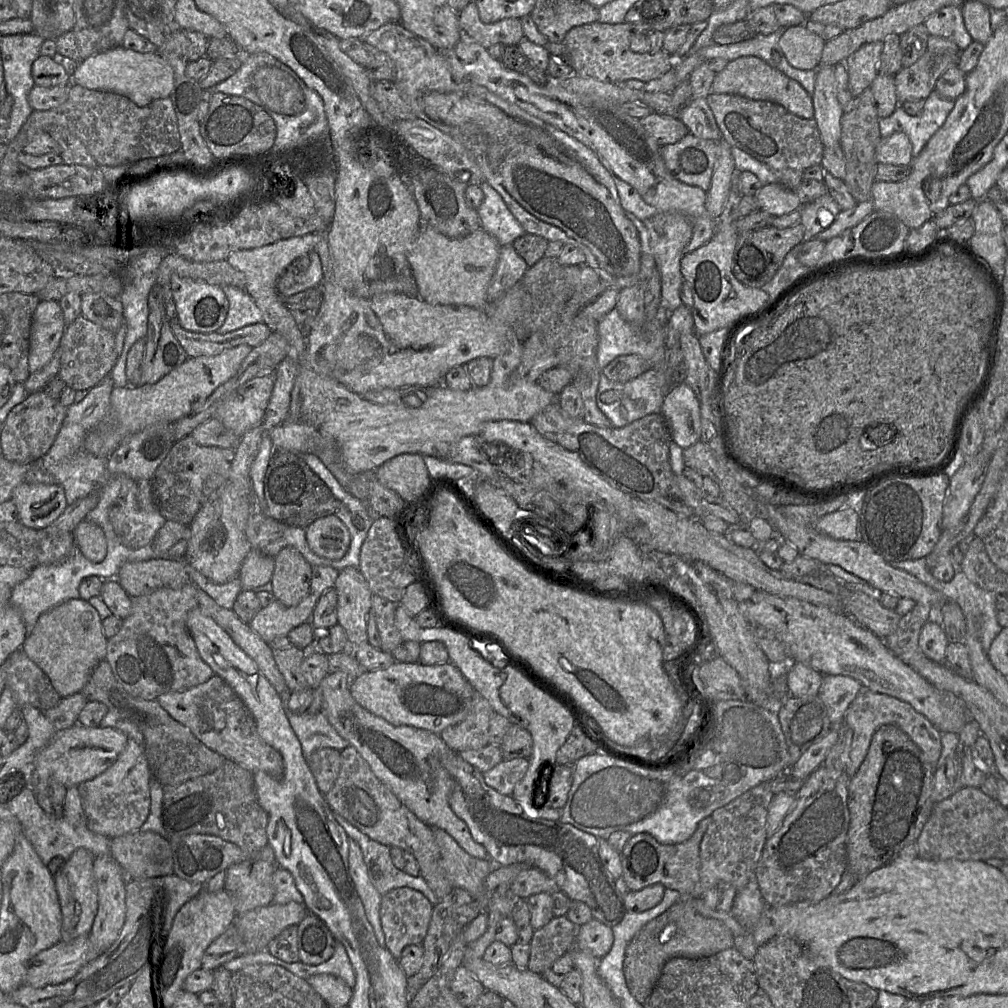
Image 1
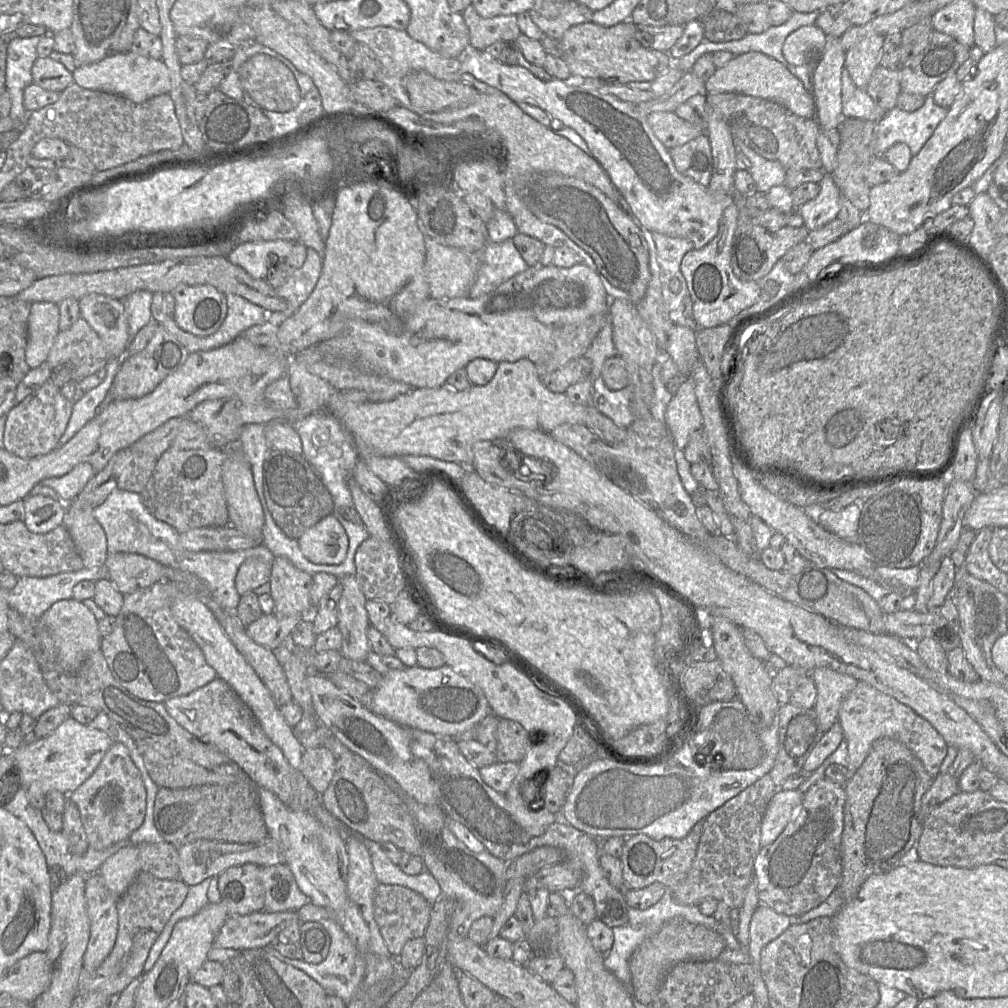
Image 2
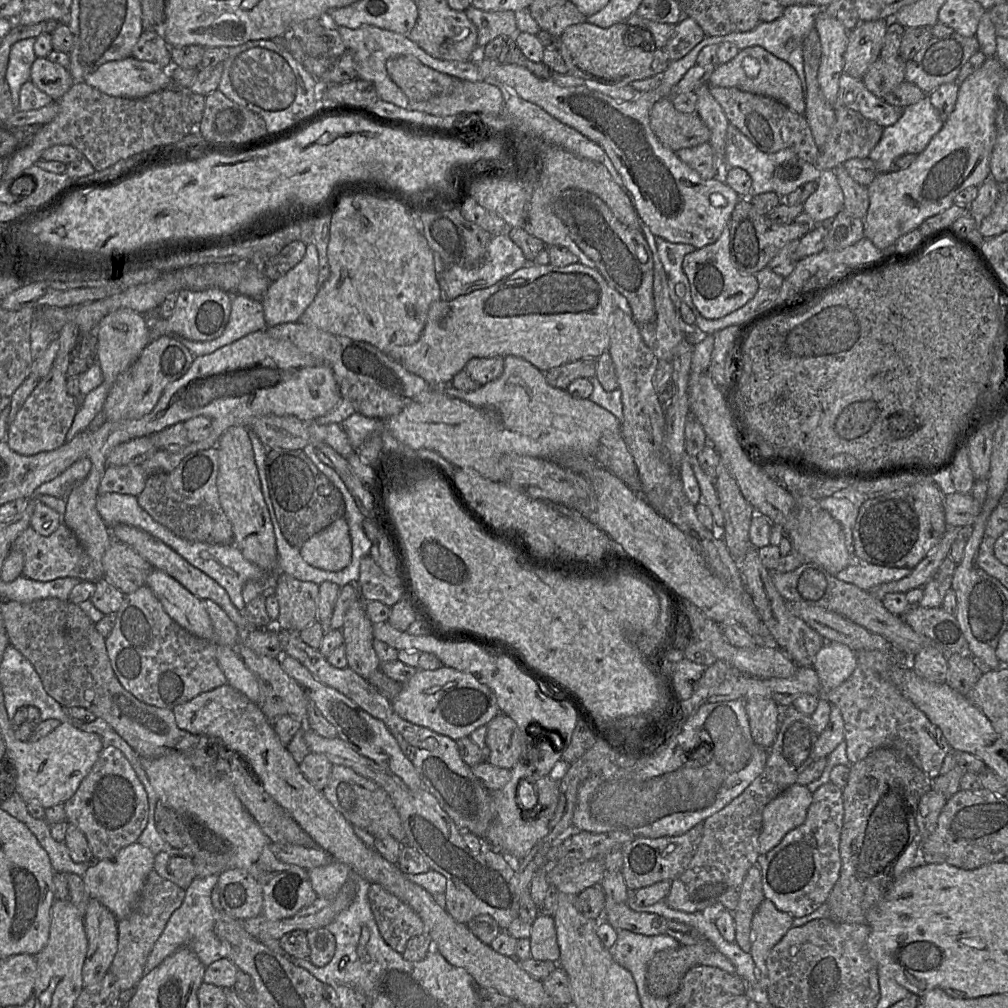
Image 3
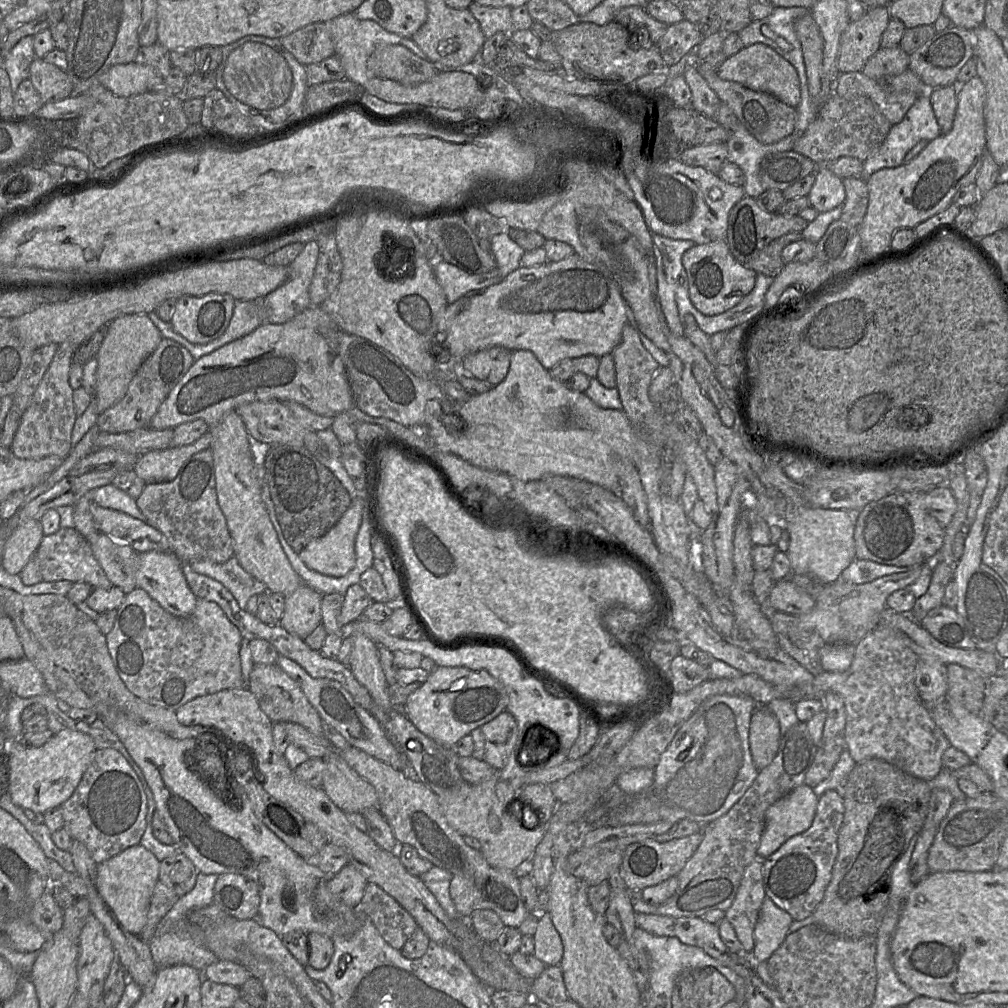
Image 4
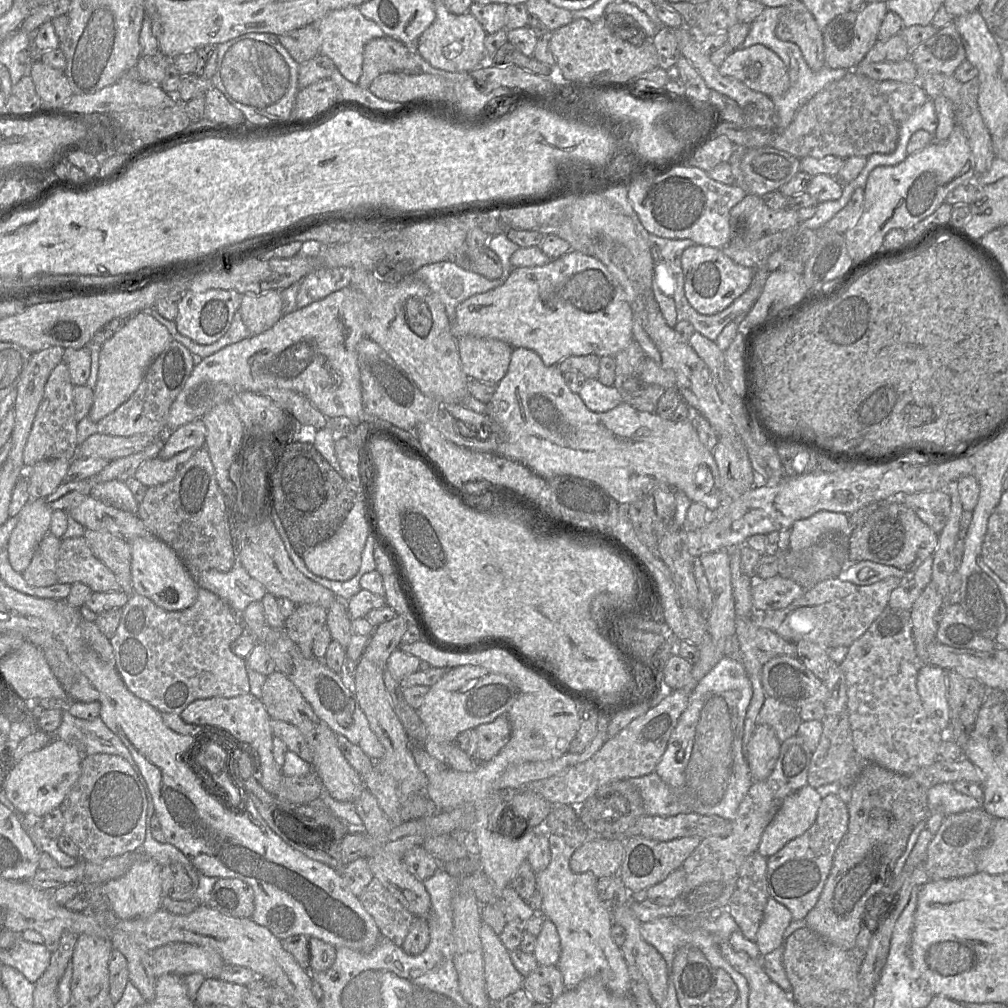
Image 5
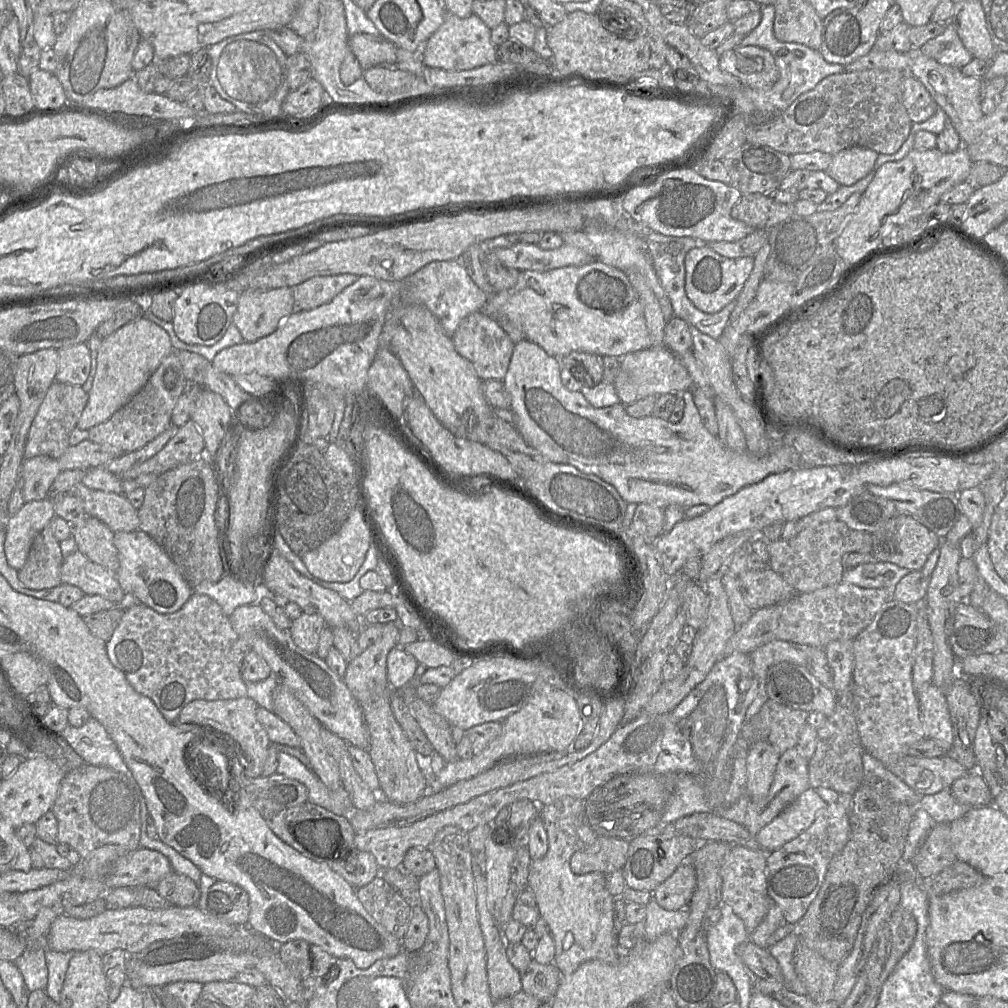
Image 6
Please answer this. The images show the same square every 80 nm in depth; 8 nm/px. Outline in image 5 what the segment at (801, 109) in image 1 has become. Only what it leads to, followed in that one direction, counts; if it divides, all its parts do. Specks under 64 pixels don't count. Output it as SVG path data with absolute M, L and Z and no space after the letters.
M761 44L735 49L718 69L720 74L733 77L769 97L783 95L790 87L783 61Z

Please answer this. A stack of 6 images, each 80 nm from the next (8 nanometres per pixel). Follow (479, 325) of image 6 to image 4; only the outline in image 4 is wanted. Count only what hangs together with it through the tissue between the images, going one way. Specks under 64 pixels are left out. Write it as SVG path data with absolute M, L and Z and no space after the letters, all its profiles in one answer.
M502 347L471 353L460 363L460 371L486 382L490 386L497 386L508 373L511 354L511 351Z

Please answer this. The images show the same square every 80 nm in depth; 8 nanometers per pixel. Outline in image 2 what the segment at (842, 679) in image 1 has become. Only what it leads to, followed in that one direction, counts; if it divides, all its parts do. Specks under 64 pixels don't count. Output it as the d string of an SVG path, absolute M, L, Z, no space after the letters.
M818 667L810 672L817 689L814 705L819 722L826 732L839 719L843 699L856 687L857 681L850 675L831 668Z

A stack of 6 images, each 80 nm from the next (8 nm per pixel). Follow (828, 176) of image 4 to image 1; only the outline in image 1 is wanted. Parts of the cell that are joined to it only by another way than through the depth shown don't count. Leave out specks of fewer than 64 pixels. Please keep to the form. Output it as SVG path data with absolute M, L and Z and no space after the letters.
M826 192L813 202L803 204L798 210L804 227L804 240L811 240L832 225L840 207L830 193Z

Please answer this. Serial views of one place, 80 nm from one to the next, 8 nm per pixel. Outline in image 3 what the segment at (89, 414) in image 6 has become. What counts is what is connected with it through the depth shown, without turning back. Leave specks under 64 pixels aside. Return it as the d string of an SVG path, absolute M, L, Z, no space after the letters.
M127 308L118 309L106 315L97 325L95 333L98 339L97 363L102 371L103 382L110 386L151 341L148 316Z

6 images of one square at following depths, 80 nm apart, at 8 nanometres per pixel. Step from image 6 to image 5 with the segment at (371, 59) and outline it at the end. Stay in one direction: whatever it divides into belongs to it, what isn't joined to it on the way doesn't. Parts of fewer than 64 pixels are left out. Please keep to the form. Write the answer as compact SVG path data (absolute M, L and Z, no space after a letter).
M389 37L370 40L363 50L358 85L369 89L376 77L389 72L421 73L411 51L403 43Z

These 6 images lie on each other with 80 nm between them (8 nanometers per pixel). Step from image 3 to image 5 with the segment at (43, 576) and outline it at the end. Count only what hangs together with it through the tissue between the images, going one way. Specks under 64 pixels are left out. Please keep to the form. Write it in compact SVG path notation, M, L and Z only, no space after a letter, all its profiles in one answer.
M83 537L61 539L56 576L58 583L82 583L92 592L120 591L115 575L93 555Z

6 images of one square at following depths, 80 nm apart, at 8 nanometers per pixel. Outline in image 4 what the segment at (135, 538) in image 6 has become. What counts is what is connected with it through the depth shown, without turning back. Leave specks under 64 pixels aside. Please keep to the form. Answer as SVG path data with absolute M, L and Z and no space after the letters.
M148 551L139 554L136 572L137 588L145 590L162 608L177 617L190 616L196 607L197 597L187 584L181 561L171 552Z

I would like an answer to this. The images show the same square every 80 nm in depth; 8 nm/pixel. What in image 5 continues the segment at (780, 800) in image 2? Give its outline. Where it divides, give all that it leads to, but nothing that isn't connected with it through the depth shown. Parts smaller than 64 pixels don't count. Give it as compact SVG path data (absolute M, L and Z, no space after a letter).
M810 785L786 797L772 821L763 831L757 852L768 858L781 850L789 841L804 834L813 825L821 802L822 797Z

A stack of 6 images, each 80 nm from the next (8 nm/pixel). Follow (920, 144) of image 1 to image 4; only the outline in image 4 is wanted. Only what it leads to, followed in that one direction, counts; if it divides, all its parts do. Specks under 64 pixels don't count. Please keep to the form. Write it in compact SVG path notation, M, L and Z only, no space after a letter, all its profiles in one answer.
M925 90L924 93L919 95L903 119L891 126L888 135L880 147L863 161L861 179L867 181L873 173L882 168L894 168L902 165L905 155L915 144L920 140L932 141L939 135L941 135L940 127L931 105L929 91Z

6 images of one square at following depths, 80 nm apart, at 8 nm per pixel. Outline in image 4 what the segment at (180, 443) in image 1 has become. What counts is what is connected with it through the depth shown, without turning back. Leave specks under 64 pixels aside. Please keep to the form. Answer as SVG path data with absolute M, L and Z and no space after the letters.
M211 449L202 450L192 455L180 467L177 476L169 482L148 483L136 499L139 510L146 518L146 523L160 531L167 539L170 552L181 562L209 560L224 563L233 555L233 543L225 516L218 504L215 484L215 470Z

